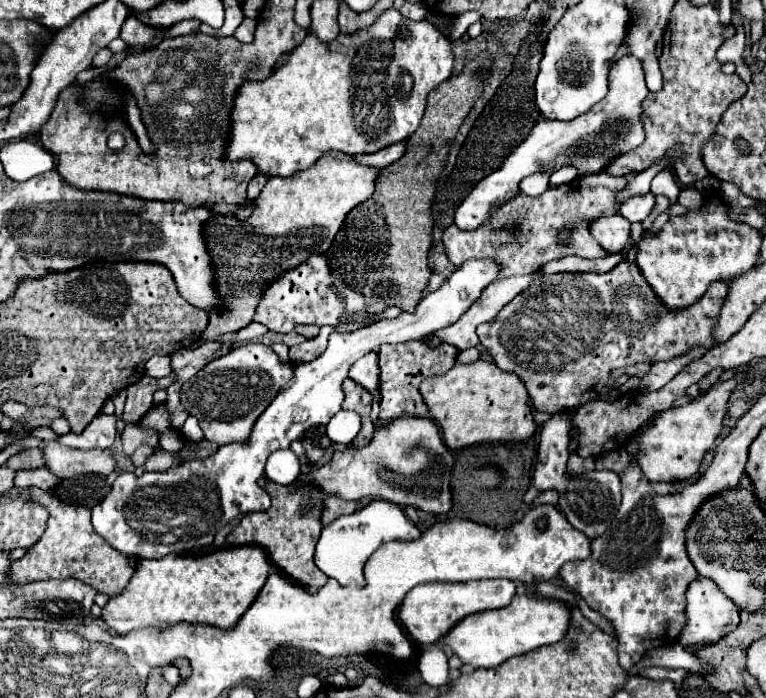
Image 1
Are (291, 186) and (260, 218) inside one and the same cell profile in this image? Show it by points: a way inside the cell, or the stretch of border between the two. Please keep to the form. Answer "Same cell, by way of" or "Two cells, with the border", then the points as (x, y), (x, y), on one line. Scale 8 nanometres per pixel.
Same cell, by way of (281, 198), (268, 218)

